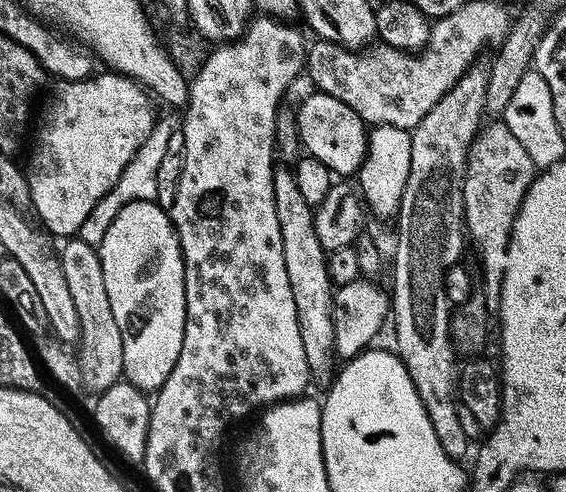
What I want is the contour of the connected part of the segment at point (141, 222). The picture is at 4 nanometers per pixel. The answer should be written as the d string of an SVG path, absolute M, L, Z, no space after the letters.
M156 200L126 204L98 248L110 309L122 331L124 378L145 392L159 390L174 372L186 328L184 253L171 213L159 204Z

